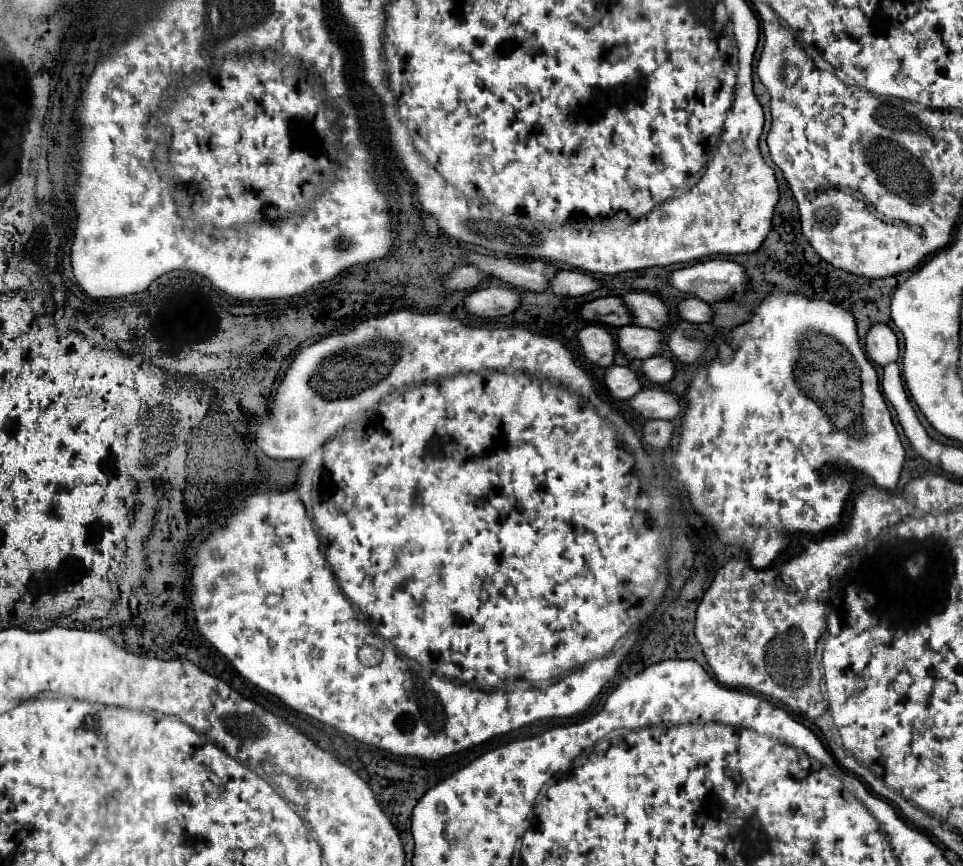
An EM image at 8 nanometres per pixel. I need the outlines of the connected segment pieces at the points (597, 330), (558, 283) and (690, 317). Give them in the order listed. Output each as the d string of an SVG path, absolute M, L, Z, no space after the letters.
M587 325L577 333L583 355L589 363L599 367L611 367L617 351L613 333L603 325Z
M559 271L553 277L549 293L567 295L567 297L579 297L579 295L587 295L587 293L599 289L601 285L603 285L601 281L593 279L587 273L581 273L581 271Z
M693 297L679 303L679 315L691 323L709 323L713 319L713 309L709 303Z

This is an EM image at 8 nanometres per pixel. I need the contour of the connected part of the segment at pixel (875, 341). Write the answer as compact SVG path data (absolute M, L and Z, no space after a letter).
M873 325L867 333L865 347L867 347L867 355L871 357L871 361L875 361L881 367L895 363L899 359L897 337L889 325Z

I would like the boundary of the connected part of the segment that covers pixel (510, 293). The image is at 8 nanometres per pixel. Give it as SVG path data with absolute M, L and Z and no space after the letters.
M487 287L465 299L465 309L479 317L509 315L521 305L521 295L513 287Z

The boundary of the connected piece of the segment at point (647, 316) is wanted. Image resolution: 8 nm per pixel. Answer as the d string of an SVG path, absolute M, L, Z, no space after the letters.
M627 293L623 295L627 307L633 311L633 323L651 329L665 329L669 325L667 305L651 293Z

